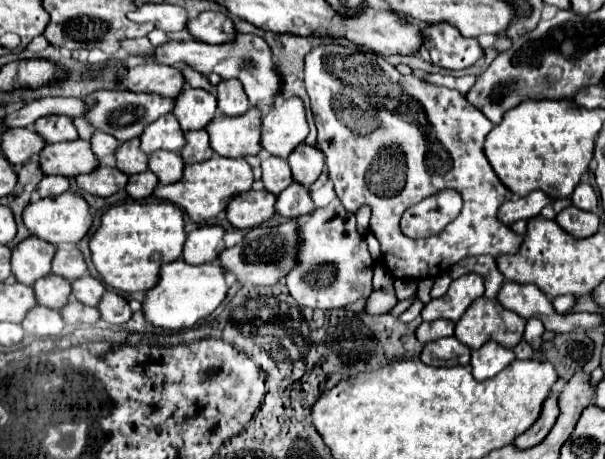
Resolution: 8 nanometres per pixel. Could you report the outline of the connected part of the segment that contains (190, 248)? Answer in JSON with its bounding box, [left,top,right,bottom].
[182,226,224,264]

